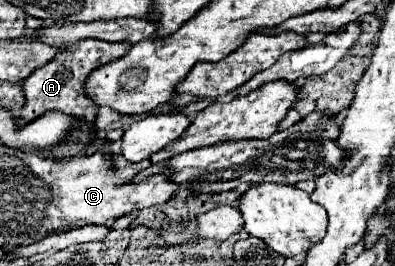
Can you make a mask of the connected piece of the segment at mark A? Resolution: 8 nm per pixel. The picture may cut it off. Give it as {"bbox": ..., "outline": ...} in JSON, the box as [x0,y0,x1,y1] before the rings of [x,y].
{"bbox":[19,39,129,125],"outline":[[[81,39],[73,45],[65,45],[63,49],[57,51],[57,55],[45,63],[43,67],[35,69],[25,81],[23,81],[23,91],[25,91],[25,107],[21,109],[21,121],[19,125],[25,125],[29,121],[33,121],[37,115],[55,109],[55,111],[63,111],[69,113],[73,117],[85,117],[85,121],[89,125],[93,125],[95,113],[97,113],[97,105],[89,103],[89,97],[85,95],[85,91],[81,91],[81,83],[85,83],[89,71],[125,55],[129,51],[129,43],[119,41],[119,43],[111,43],[111,41],[99,41],[99,39]]]}

